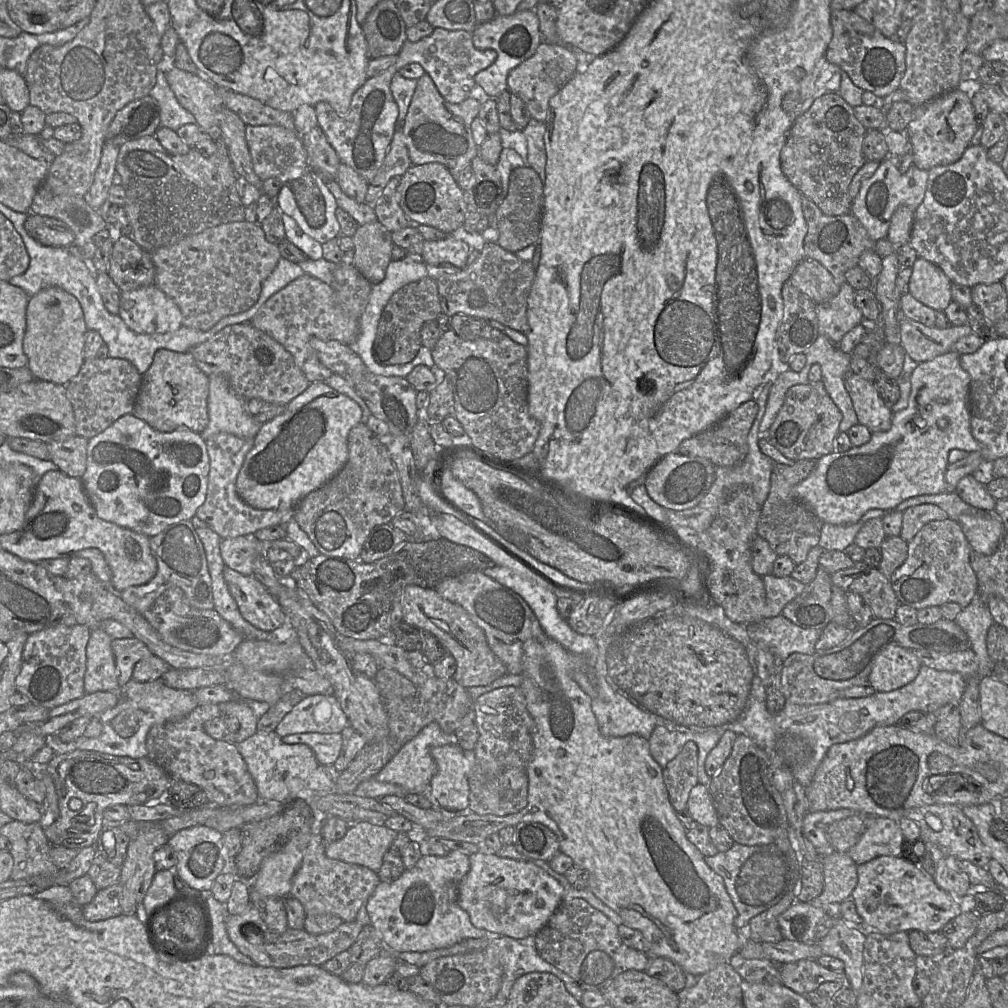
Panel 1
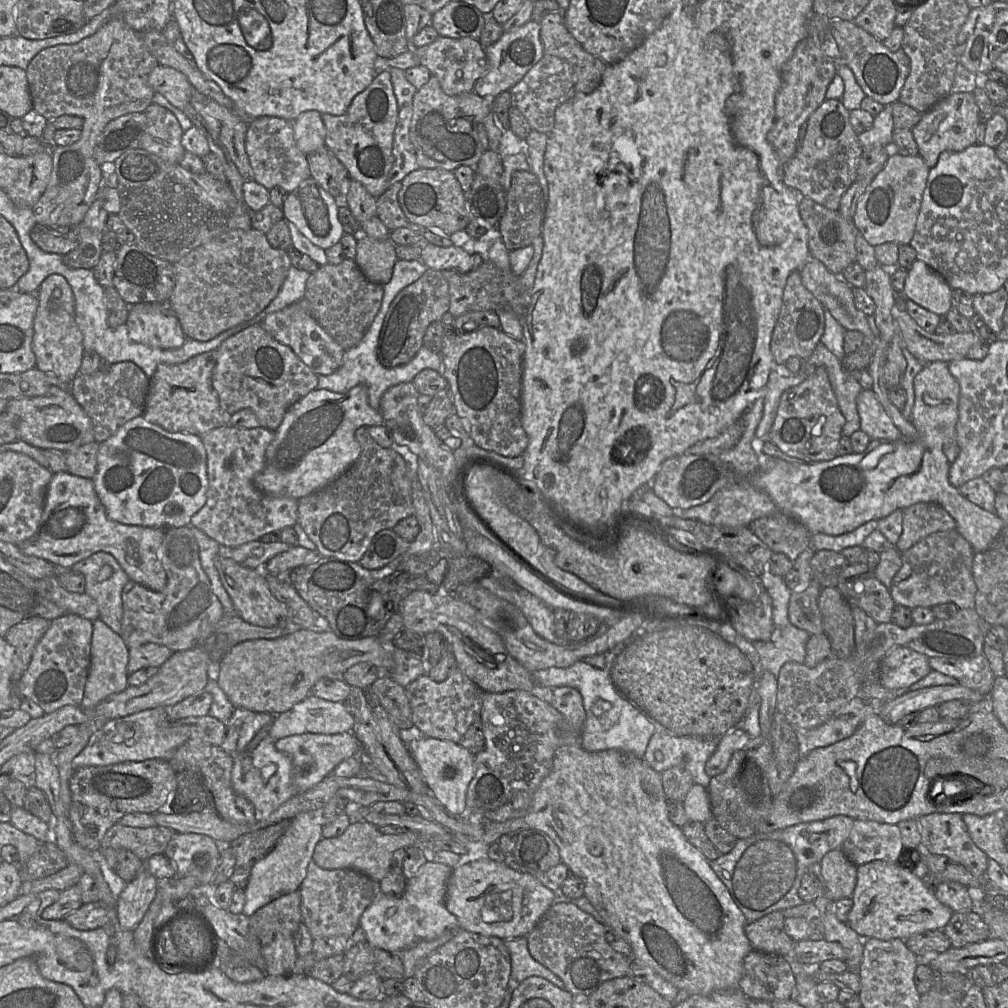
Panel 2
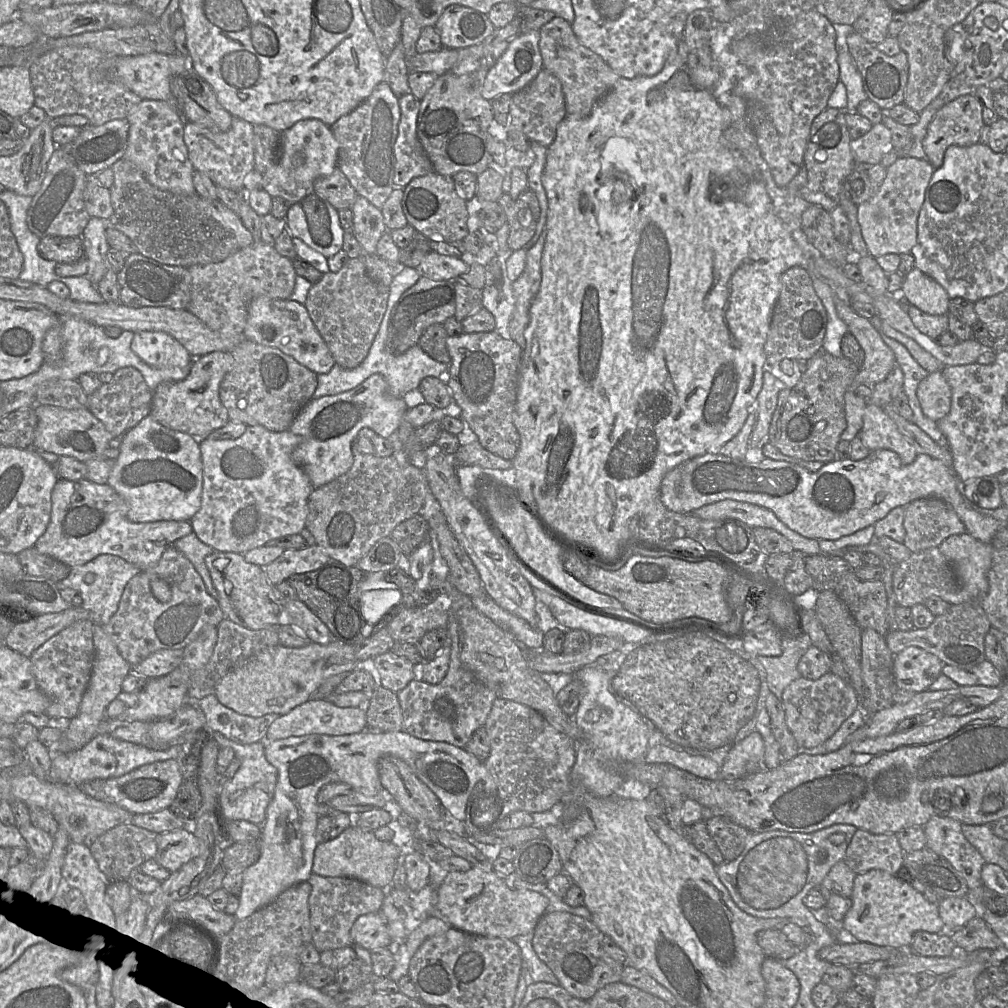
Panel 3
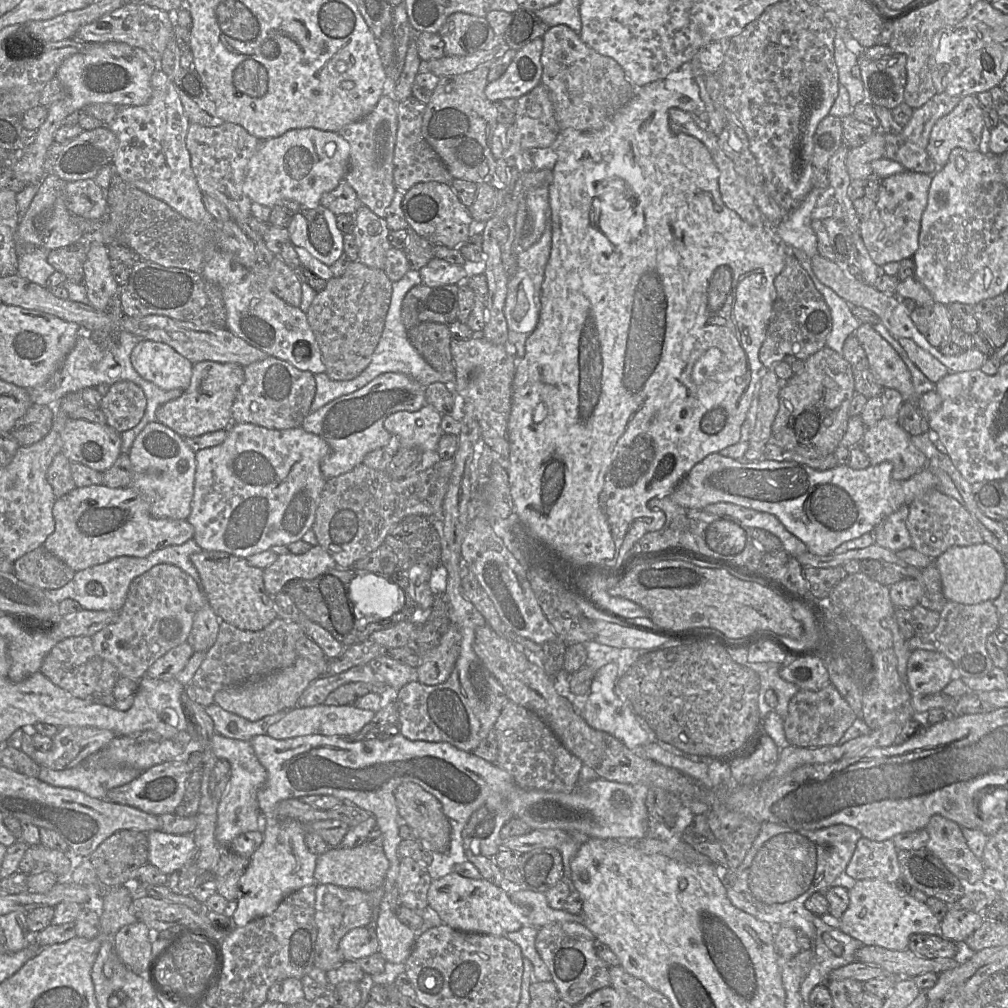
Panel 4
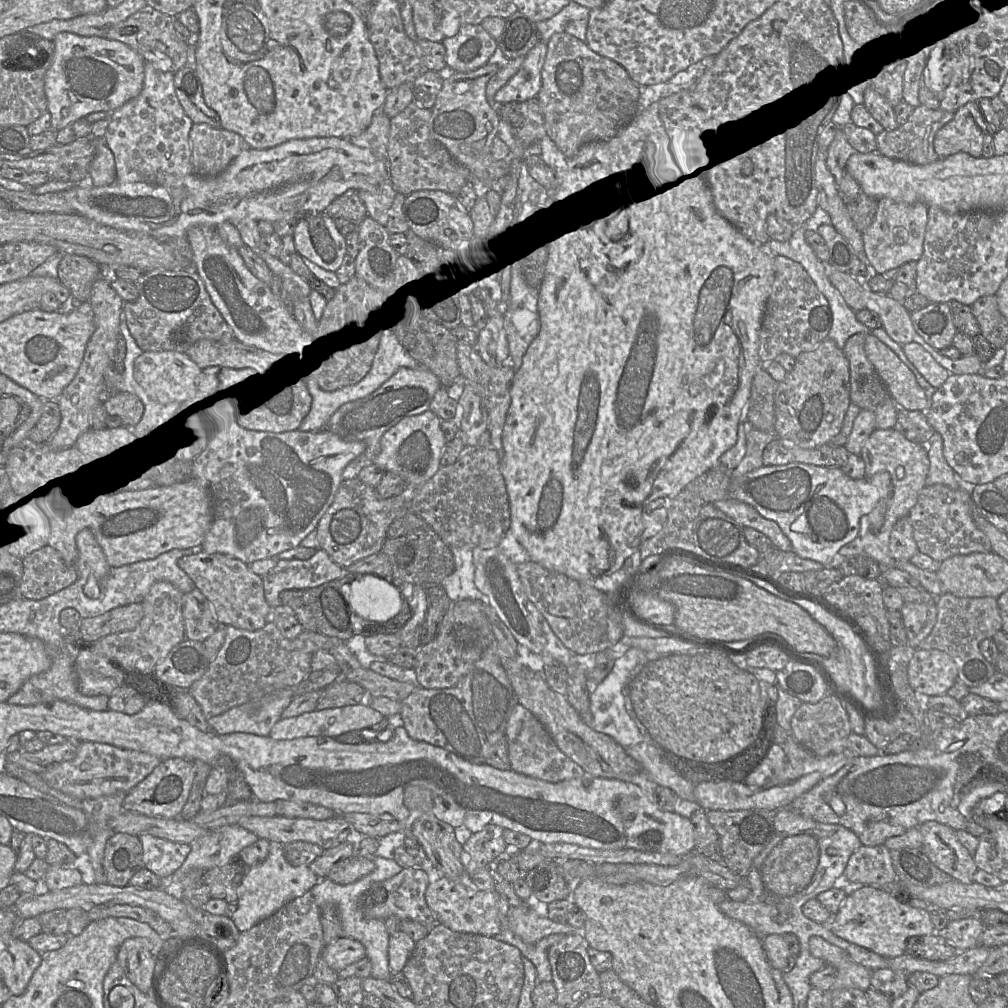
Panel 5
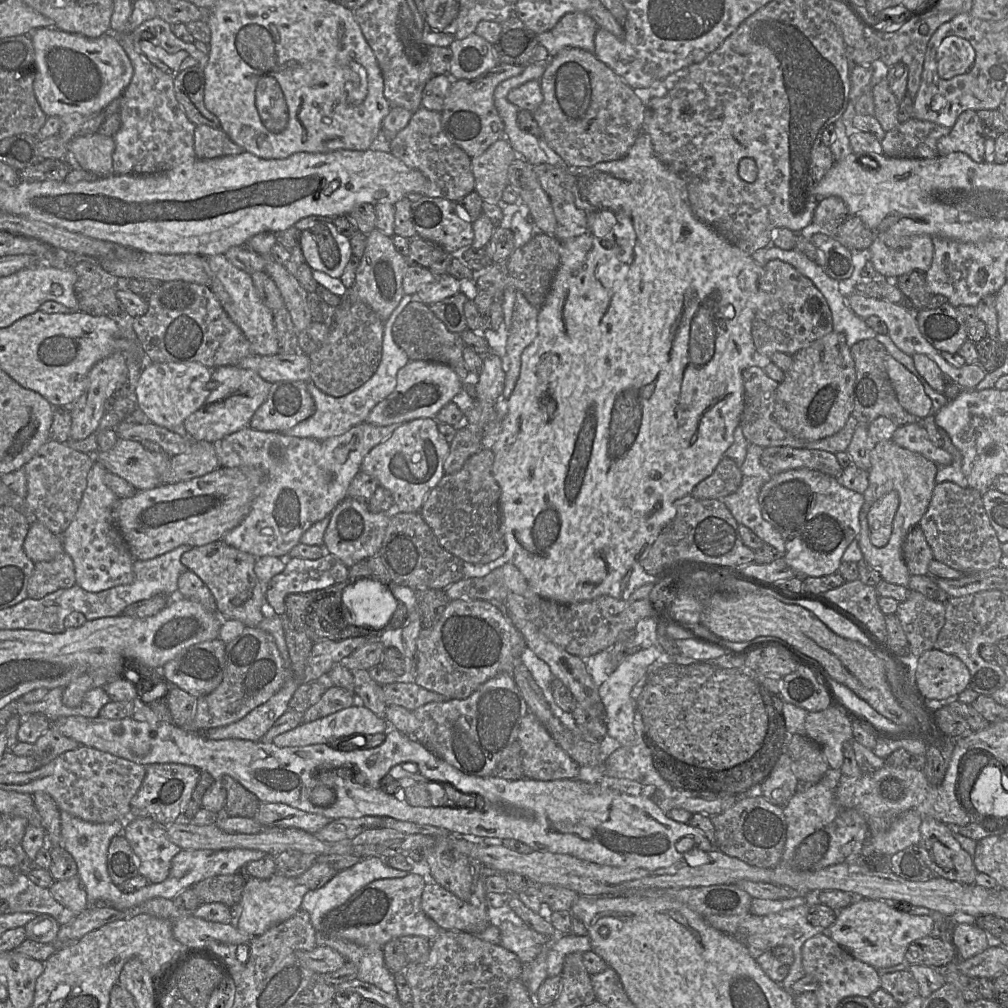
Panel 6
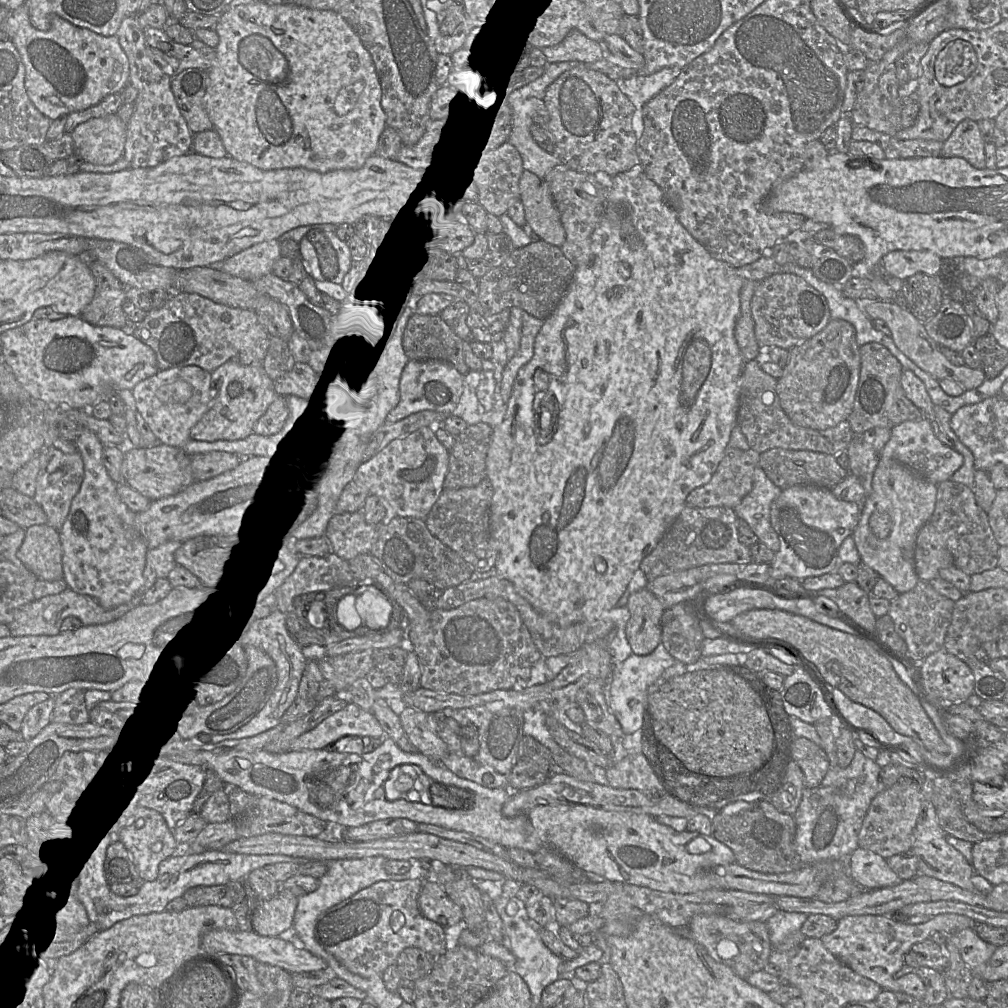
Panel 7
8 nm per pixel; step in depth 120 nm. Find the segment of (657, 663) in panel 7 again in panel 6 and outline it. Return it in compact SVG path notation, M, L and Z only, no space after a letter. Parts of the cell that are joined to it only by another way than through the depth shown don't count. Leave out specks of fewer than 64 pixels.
M653 645L627 656L599 687L599 695L605 708L604 721L607 727L607 735L616 739L622 746L631 745L636 738L634 715L637 707L636 700L630 695L631 691L646 674L648 667L660 659L662 655L663 651L660 646Z

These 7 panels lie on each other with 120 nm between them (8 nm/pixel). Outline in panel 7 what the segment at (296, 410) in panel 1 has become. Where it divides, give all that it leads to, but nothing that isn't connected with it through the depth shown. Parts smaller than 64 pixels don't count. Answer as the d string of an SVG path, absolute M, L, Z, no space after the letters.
M407 361L399 378L399 401L387 415L385 423L392 424L421 411L451 414L461 397L463 379L464 376L446 361Z

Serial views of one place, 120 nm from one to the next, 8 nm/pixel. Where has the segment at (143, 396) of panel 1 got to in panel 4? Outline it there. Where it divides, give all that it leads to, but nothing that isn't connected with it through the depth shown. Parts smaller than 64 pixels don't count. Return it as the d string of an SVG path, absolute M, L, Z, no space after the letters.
M213 361L193 364L189 386L180 397L168 401L156 410L156 421L169 427L182 438L225 430L232 424L231 409L244 379L243 367L238 364Z

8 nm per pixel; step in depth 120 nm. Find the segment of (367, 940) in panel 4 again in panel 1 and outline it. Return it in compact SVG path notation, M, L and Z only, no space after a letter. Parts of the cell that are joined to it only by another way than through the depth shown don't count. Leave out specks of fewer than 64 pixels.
M453 850L439 857L423 855L414 867L406 869L393 882L380 882L366 904L370 924L380 934L385 948L394 954L403 952L427 952L440 948L448 948L464 939L480 939L488 936L483 929L476 928L469 914L457 903L458 885L470 869L469 855Z

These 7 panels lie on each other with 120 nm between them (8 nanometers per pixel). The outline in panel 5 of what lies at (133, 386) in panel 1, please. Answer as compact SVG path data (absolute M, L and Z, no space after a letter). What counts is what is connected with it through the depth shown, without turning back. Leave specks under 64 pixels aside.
M116 392L104 402L107 415L118 416L122 420L122 427L132 429L136 427L143 416L143 403L135 394Z

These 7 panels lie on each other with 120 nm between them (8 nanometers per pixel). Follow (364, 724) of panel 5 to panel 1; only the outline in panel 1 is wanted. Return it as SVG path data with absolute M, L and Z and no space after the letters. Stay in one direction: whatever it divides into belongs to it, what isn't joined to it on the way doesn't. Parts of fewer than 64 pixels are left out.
M308 695L287 713L276 728L280 737L317 732L341 733L349 720L334 695Z

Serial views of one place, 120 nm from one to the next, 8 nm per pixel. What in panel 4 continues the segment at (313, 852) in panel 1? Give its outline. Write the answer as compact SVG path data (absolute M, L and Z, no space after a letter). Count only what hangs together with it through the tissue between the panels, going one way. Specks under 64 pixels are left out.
M333 884L316 886L315 923L317 938L315 943L314 966L327 972L335 969L344 961L339 951L341 938L356 927L368 926L374 921L374 911L367 892L356 888L341 887Z

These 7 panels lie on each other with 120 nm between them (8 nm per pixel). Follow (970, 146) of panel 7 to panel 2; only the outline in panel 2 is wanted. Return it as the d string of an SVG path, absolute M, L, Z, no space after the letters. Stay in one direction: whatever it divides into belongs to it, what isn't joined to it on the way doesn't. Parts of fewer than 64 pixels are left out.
M951 93L929 111L922 114L921 120L911 131L918 145L920 155L929 168L933 168L944 151L962 152L974 145L978 136L979 107L973 93Z

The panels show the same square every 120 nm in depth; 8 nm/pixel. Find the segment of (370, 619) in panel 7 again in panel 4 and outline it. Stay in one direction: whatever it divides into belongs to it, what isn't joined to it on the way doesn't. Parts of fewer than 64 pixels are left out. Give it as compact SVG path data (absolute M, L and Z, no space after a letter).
M374 573L359 574L349 587L354 607L366 616L386 619L404 607L403 590Z

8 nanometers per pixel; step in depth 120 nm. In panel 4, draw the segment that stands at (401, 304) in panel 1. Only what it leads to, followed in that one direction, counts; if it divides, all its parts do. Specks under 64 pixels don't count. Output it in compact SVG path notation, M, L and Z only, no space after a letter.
M423 283L412 287L402 301L401 319L408 330L422 322L436 322L450 324L457 320L458 316L458 285L449 284L429 287Z

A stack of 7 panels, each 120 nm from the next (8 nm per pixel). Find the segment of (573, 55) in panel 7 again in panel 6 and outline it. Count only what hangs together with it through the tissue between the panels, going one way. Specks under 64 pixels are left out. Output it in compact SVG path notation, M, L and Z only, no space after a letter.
M585 12L565 14L557 24L546 32L537 34L538 44L544 46L550 57L567 47L595 51L595 33L598 26Z

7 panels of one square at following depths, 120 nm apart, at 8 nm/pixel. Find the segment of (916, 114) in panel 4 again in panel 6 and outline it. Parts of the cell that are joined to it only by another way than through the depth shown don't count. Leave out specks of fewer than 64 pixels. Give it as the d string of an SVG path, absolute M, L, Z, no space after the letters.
M910 118L885 133L881 141L883 154L896 158L935 158L939 156L939 138L947 135L950 129L934 122Z

